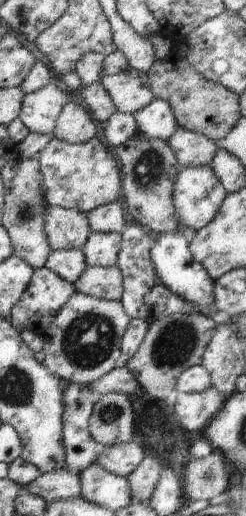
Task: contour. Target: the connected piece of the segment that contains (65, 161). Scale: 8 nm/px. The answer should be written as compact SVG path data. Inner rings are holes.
M52 138L39 153L44 197L48 204L87 214L97 207L116 202L120 197L121 179L118 160L104 147L99 138L81 144Z

